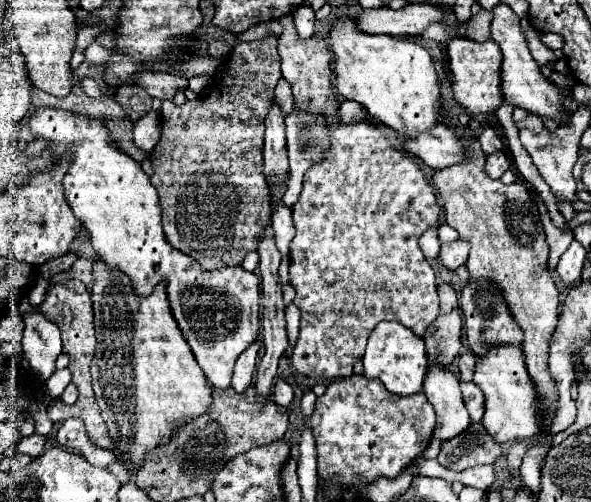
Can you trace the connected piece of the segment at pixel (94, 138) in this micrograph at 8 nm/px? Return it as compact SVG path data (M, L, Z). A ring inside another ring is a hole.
M34 106L34 112L26 118L30 132L36 138L48 140L48 154L52 166L60 164L60 154L70 156L68 172L62 178L66 200L82 222L82 226L90 232L92 244L96 254L108 264L116 266L126 272L136 288L136 294L148 296L153 288L166 280L168 300L172 314L188 340L194 358L198 360L200 368L204 370L206 378L216 388L228 388L234 362L242 354L242 350L256 340L260 330L260 278L254 272L246 272L242 266L226 266L220 270L202 270L200 264L178 250L174 250L162 232L160 224L160 208L158 208L158 194L156 188L150 184L150 178L142 170L140 162L120 150L114 140L110 138L110 130L104 120L90 118L84 114L72 114L66 110L50 108L50 106Z

